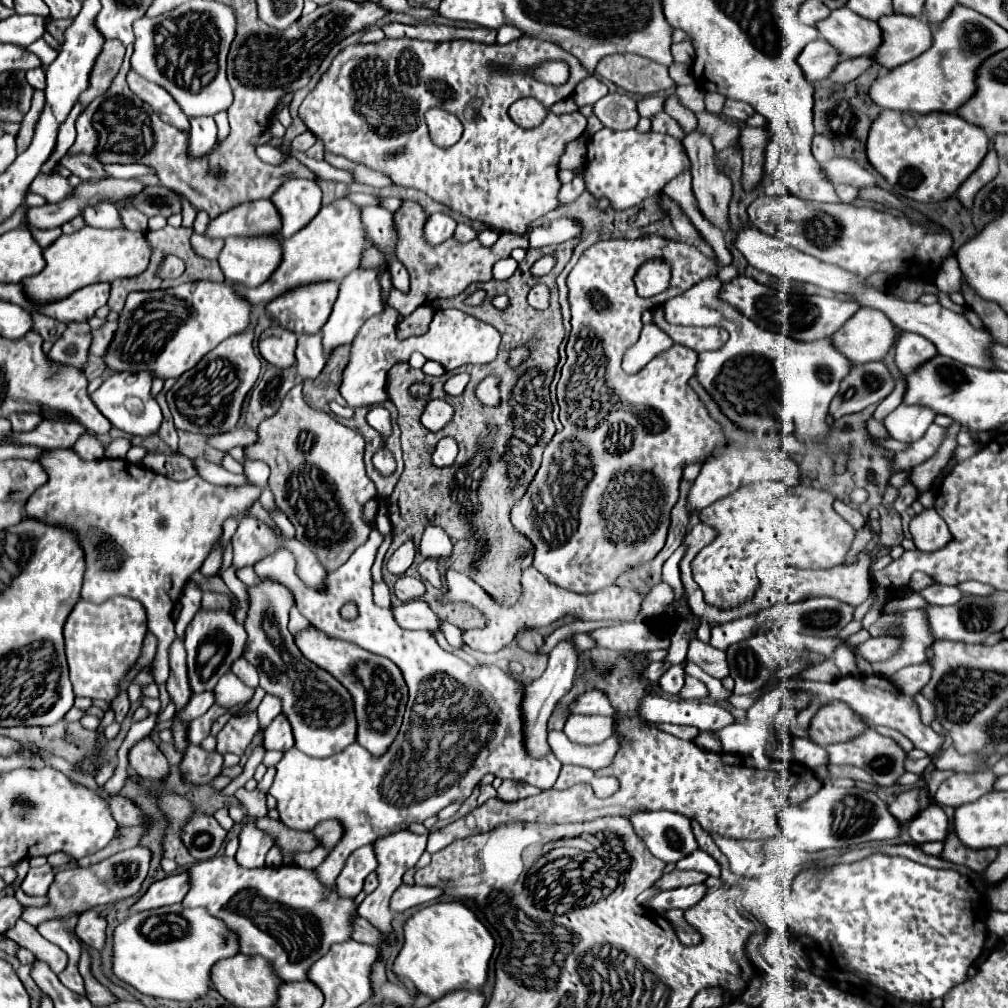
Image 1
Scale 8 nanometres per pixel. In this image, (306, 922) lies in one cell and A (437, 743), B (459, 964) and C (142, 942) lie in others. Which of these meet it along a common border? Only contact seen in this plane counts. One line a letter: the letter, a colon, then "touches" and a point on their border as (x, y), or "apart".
A: touches (321, 880)
B: apart
C: touches (219, 919)

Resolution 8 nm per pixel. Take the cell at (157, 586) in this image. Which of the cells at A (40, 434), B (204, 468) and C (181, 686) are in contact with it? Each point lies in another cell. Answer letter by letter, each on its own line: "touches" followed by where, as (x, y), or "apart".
A: touches (56, 449)
B: touches (225, 485)
C: touches (169, 660)

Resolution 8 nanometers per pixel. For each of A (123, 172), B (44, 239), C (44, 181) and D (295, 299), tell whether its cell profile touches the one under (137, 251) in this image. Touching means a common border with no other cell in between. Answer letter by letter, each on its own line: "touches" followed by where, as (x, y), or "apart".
A: apart
B: touches (53, 242)
C: apart
D: apart

